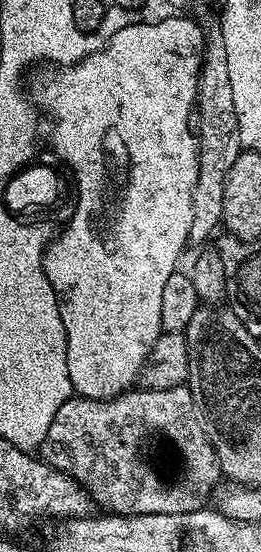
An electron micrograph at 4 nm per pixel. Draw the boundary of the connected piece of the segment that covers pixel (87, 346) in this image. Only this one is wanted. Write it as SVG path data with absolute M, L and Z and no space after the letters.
M169 16L166 20L155 21L154 24L129 24L126 28L119 29L106 42L105 48L98 47L82 60L62 67L57 70L61 72L53 72L41 80L40 107L44 111L46 108L50 118L57 123L57 129L53 132L53 152L63 163L69 164L70 170L77 175L77 212L69 219L68 224L60 229L61 233L58 236L56 233L55 238L50 239L49 247L45 250L45 273L55 290L61 321L65 327L67 374L73 383L74 393L80 399L111 400L122 392L130 391L140 377L147 354L151 354L155 342L161 337L163 285L173 272L178 271L177 259L180 258L181 251L187 248L191 234L191 194L195 194L195 182L199 174L197 137L191 127L191 121L197 107L197 87L201 63L205 57L206 35L206 31L202 31L189 16Z

